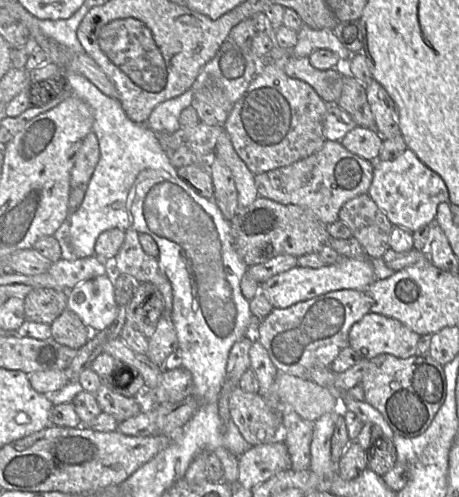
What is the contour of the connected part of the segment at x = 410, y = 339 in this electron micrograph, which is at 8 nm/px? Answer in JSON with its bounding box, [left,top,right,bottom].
[349,312,420,359]

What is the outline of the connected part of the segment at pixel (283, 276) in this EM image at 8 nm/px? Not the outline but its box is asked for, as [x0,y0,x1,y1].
[260,257,375,309]

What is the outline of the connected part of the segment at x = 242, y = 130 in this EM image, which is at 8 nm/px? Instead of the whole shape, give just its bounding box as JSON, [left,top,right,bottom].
[224,60,327,175]

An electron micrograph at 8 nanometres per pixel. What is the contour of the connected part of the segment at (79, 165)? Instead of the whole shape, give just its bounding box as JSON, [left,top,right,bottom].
[70,131,99,189]

